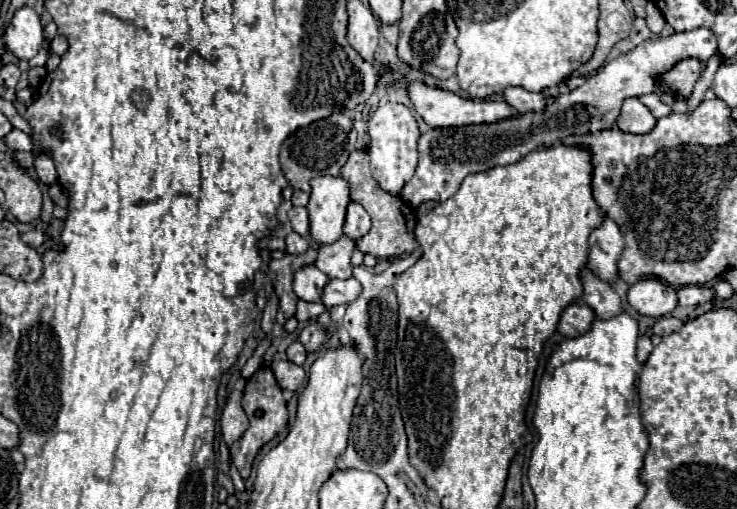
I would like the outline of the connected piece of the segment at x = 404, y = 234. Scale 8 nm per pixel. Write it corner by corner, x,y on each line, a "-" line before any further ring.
356,150
350,154
348,162
342,166
342,178
350,186
350,198
358,204
364,206
364,210
372,216
372,228
370,232
358,242
358,250
364,254
372,254
376,258
390,258
390,256
402,256
410,254
418,248
418,240
414,236
416,228
416,212
402,202
402,198
392,196
384,192
376,180
370,174
370,164
368,164
368,154
364,150

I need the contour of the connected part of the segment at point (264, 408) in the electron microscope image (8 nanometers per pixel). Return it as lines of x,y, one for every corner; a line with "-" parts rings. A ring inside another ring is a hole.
260,366
260,370
248,378
246,382
246,390
244,390
244,400
242,400
242,406
246,410
246,416
250,420
250,426
248,430
242,434
240,440
236,440
232,446
230,446
230,456
232,456
232,462
234,466
238,468
240,476
246,480
250,476
250,468
252,468
252,462
254,462
254,456
258,454
258,450
270,442
274,436
278,436
286,422
288,422
288,410
286,410
286,402
282,400
282,390
272,374
272,368
270,366

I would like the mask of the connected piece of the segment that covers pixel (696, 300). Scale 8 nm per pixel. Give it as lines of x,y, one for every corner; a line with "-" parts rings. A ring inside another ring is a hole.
684,286
684,288
678,288
680,306
706,304
712,298
714,298
714,288
706,288
706,286

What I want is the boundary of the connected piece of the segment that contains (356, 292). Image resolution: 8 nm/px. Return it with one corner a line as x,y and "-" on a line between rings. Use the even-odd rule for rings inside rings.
356,278
348,280
330,280
328,286
324,288
322,302
326,306
338,306
338,304
350,304
360,296
362,288

